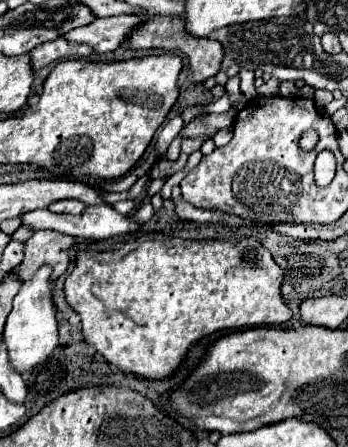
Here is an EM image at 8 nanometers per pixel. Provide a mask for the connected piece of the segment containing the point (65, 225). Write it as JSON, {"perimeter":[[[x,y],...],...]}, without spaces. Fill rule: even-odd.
{"perimeter":[[[88,206],[82,214],[54,214],[50,210],[32,210],[32,214],[22,216],[24,224],[32,230],[54,230],[62,234],[104,240],[124,234],[134,234],[142,230],[142,224],[130,216],[118,214],[112,206]]]}

